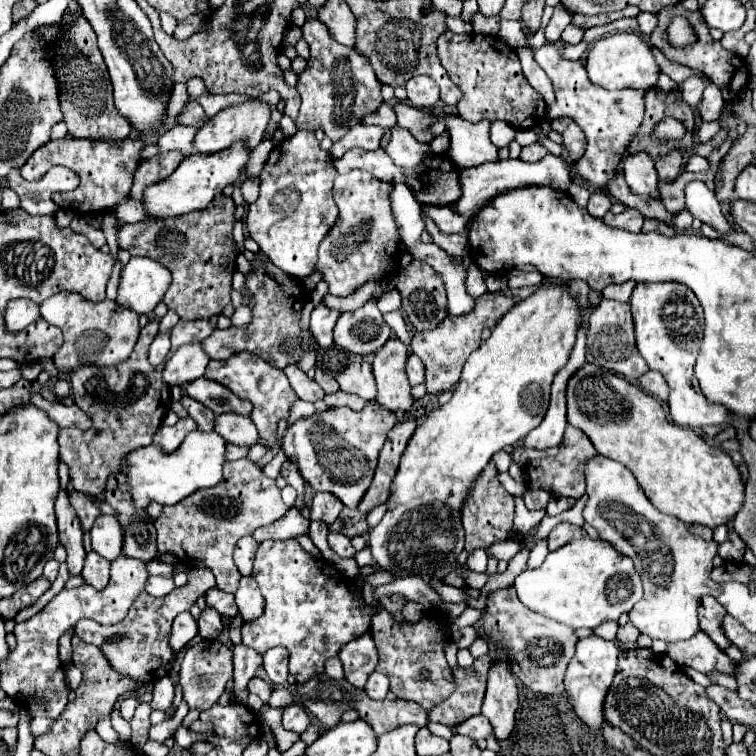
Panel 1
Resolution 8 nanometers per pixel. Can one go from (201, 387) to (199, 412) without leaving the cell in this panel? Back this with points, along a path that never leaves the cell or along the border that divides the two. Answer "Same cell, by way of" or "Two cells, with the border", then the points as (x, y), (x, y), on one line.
Two cells, with the border (183, 393), (192, 397), (196, 402), (204, 404), (215, 415)

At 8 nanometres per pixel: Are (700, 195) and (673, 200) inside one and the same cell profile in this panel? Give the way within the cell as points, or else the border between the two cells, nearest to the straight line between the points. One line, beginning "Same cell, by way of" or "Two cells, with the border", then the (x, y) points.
Two cells, with the border (685, 209), (685, 185), (693, 181), (700, 181), (706, 183)

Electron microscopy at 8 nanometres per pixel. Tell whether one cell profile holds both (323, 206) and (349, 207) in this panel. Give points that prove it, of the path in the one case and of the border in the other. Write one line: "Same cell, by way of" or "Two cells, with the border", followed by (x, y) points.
Two cells, with the border (315, 271), (320, 242), (338, 219), (339, 210), (333, 197), (332, 188), (335, 177), (339, 173)

